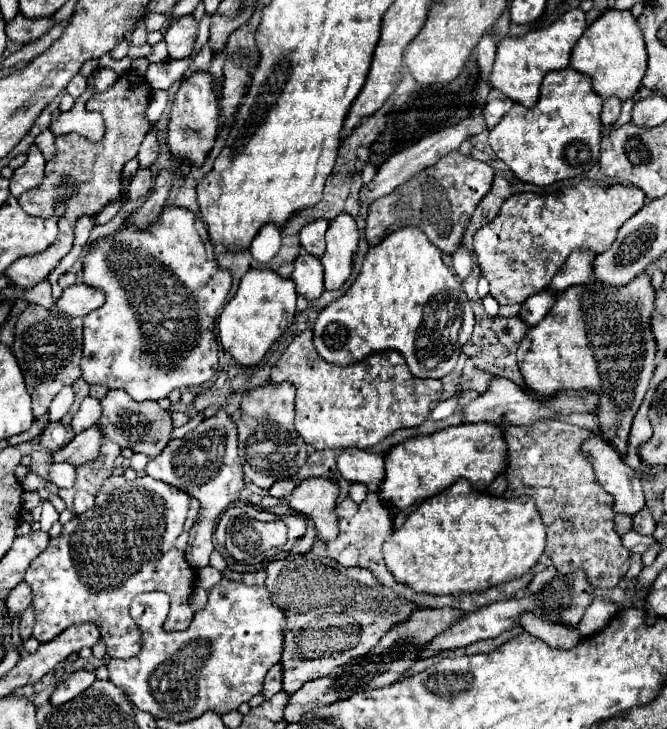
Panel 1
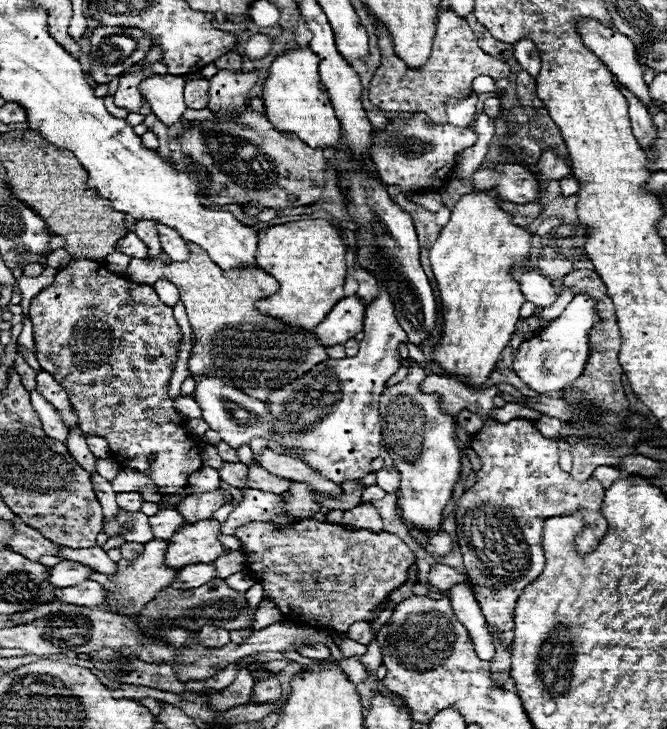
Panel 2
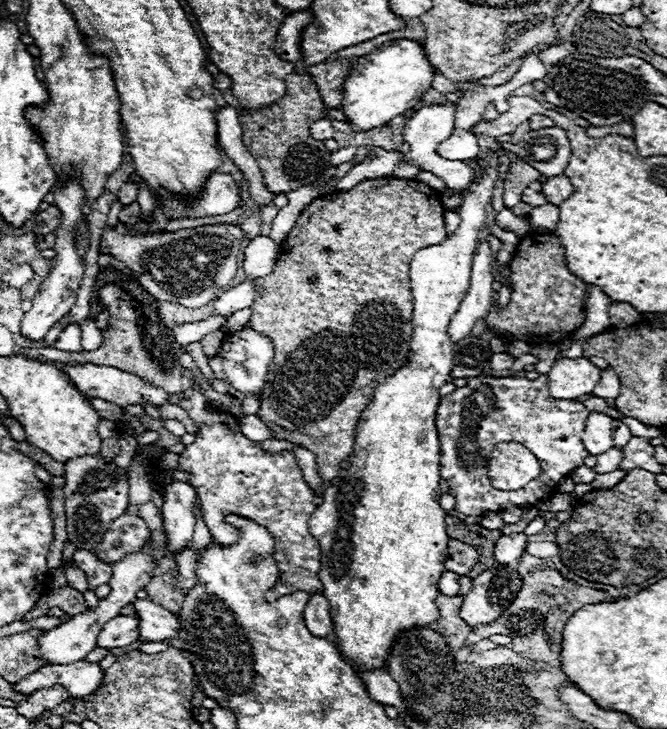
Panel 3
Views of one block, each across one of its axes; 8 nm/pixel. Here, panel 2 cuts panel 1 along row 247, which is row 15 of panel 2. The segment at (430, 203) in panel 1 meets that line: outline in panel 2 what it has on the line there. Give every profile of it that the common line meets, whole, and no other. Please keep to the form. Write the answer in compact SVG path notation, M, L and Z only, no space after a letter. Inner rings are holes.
M442 6L438 8L432 54L422 68L408 68L406 62L394 54L394 42L386 26L380 22L374 22L374 26L378 34L378 46L382 52L382 64L370 82L368 98L376 108L384 112L412 112L412 114L424 112L434 124L446 124L444 102L450 96L468 98L472 94L472 80L480 74L492 76L494 80L506 78L510 74L510 66L502 60L488 56L478 46L478 38L474 36L468 22L450 8L442 8Z

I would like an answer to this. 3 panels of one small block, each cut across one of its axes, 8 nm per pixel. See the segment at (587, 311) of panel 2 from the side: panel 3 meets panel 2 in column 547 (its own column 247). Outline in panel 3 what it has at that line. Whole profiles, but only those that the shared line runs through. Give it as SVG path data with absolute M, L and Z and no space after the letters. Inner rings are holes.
M244 326L242 330L238 330L234 334L226 334L226 338L222 342L220 356L222 356L224 374L236 390L240 390L244 394L250 394L250 392L260 394L264 390L266 376L268 376L268 366L272 364L272 358L274 358L274 346L268 338L260 336L250 326Z

